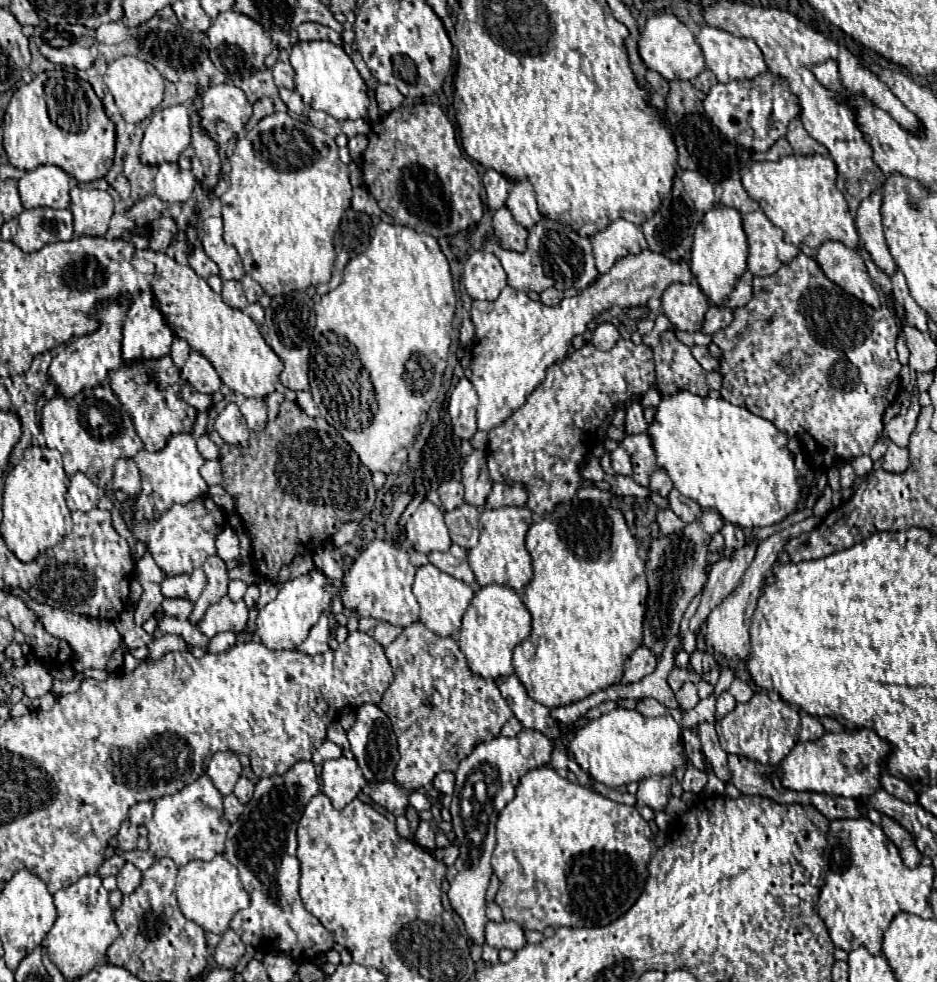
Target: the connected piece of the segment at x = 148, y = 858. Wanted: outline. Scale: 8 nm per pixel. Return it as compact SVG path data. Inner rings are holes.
M117 849L117 853L121 855L121 857L125 857L129 863L133 863L137 869L141 869L141 871L145 871L145 869L149 869L155 861L157 861L157 857L153 857L153 855L149 855L147 851L139 851L139 849L135 849L135 851L129 851L129 853L125 853L125 851L119 851Z

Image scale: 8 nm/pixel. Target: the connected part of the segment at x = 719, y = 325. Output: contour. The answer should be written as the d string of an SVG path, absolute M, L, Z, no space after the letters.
M721 305L721 307L709 307L707 315L705 315L705 323L703 323L703 333L713 335L715 331L727 327L733 321L733 309L729 305Z

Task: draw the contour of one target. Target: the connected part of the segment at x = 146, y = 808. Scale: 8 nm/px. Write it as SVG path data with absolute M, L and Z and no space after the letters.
M142 801L133 805L129 809L129 821L133 825L141 825L141 823L146 823L153 817L154 801Z

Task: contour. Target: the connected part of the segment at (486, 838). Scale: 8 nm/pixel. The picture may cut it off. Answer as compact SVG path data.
M579 717L575 725L567 725L559 739L551 739L541 731L535 729L523 729L515 737L495 737L487 743L479 743L471 755L467 755L459 769L455 771L455 791L451 801L451 823L453 831L459 841L459 857L455 861L457 877L451 883L449 889L449 901L457 915L463 919L467 935L477 943L485 943L485 891L489 885L489 879L493 875L491 869L491 855L495 849L495 823L501 809L513 799L515 789L519 785L519 779L541 765L547 765L551 761L551 753L557 745L569 743L577 727L585 727L589 723L587 717Z

